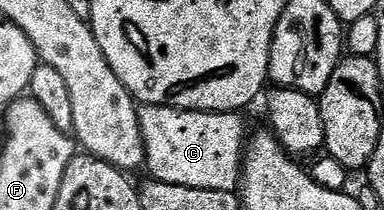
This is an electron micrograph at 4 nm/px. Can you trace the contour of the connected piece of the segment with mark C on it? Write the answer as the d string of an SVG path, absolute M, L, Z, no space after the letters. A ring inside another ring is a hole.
M145 105L138 110L141 136L145 142L147 171L154 180L167 185L186 186L189 189L238 190L243 170L243 152L247 146L245 123L240 114L232 111L181 111L178 107Z

